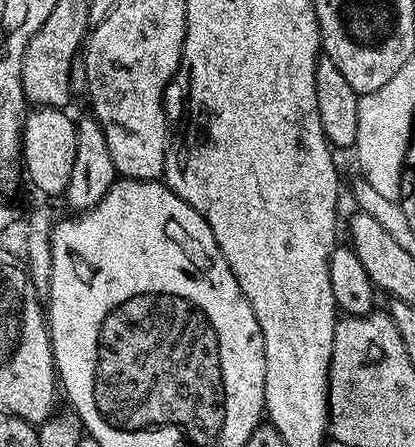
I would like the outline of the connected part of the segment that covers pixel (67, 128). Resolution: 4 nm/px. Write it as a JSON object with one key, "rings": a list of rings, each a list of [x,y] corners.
{"rings":[[[35,107],[26,117],[22,131],[24,176],[46,196],[61,197],[72,174],[72,161],[76,159],[76,120],[70,114],[61,108]]]}

